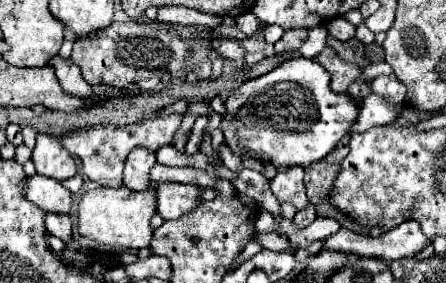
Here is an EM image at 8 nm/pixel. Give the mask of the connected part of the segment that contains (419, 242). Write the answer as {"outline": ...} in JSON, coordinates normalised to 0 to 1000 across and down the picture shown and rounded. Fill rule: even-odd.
{"outline":[[[908,781],[890,795],[881,816],[859,823],[854,837],[818,837],[787,809],[765,809],[760,823],[742,830],[724,852],[720,880],[738,887],[783,887],[791,901],[823,901],[823,908],[850,908],[868,929],[881,929],[886,915],[899,915],[908,901],[939,894],[957,859],[957,837],[948,830],[939,788]]]}

